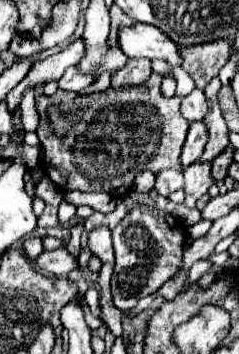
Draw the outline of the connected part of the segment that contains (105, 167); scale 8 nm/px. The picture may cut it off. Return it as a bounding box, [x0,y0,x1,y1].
[34,74,189,198]

